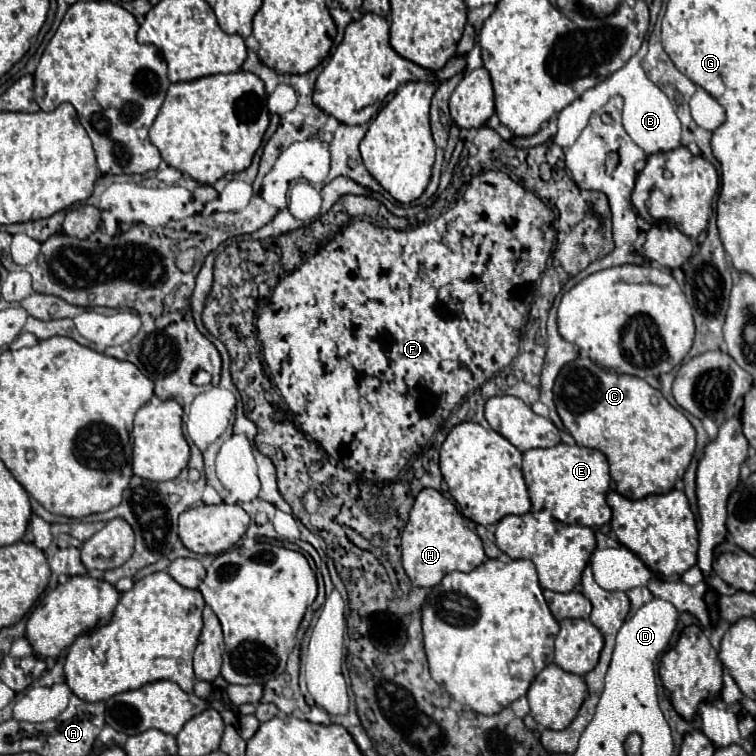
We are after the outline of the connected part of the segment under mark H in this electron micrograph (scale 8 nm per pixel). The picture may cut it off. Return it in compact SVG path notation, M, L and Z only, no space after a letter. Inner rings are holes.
M422 489L402 531L402 565L416 587L434 587L450 571L472 571L484 561L482 539L466 525L466 519L436 489Z

